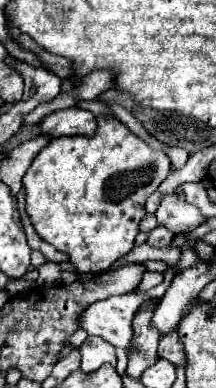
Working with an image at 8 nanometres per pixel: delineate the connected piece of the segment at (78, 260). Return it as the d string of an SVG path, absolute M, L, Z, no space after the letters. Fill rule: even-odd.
M98 117L94 137L56 137L32 161L22 177L26 195L26 215L36 233L58 251L70 255L70 263L80 273L106 271L116 259L132 249L138 235L138 223L146 215L144 203L170 173L170 159L162 151L150 149L142 139L126 129L118 119Z

